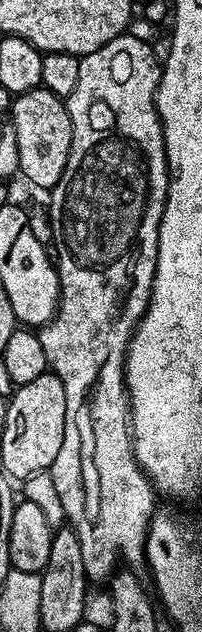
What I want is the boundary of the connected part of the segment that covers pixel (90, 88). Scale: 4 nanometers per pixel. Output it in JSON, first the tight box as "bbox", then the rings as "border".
{"bbox":[38,36,171,583],"border":[[[124,36],[109,40],[109,44],[97,48],[97,52],[89,52],[88,55],[80,57],[81,77],[77,79],[77,88],[73,88],[73,92],[65,99],[73,124],[73,140],[69,148],[69,160],[65,164],[65,172],[61,172],[61,180],[57,180],[57,184],[52,186],[49,191],[51,234],[55,237],[53,254],[57,259],[59,272],[59,309],[56,310],[55,317],[38,331],[38,336],[41,340],[41,348],[45,348],[48,367],[65,384],[65,436],[61,440],[61,452],[57,452],[57,460],[53,460],[49,473],[53,476],[53,485],[60,493],[61,504],[64,505],[64,519],[69,523],[70,529],[77,532],[77,540],[81,540],[81,561],[85,564],[85,572],[92,583],[99,582],[102,578],[103,581],[110,579],[120,565],[119,554],[125,561],[132,562],[132,564],[127,563],[132,567],[144,565],[147,529],[157,509],[157,503],[155,503],[157,491],[135,459],[135,444],[131,440],[131,403],[127,401],[127,381],[123,378],[127,361],[127,343],[130,342],[131,335],[135,333],[135,327],[143,319],[143,314],[151,302],[153,276],[157,268],[159,225],[161,216],[165,212],[167,185],[171,179],[167,175],[163,125],[155,107],[155,93],[159,87],[161,62],[160,59],[155,59],[153,50],[152,44]]]}

